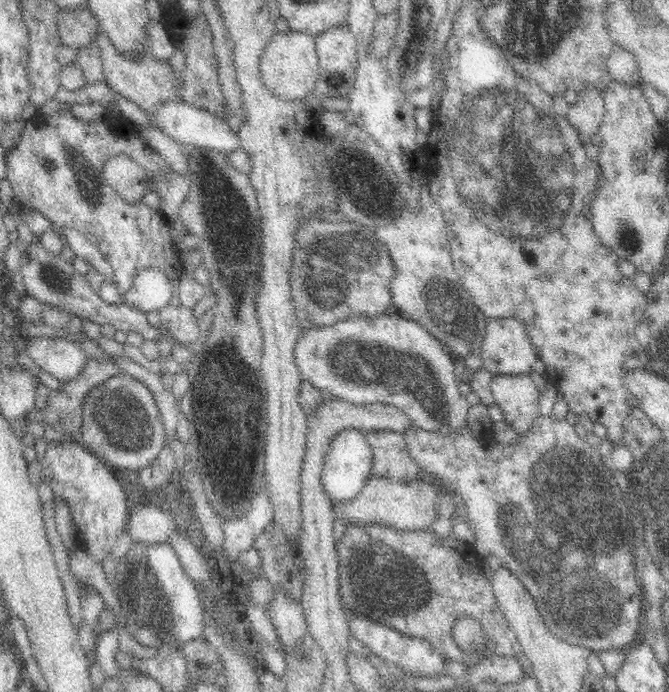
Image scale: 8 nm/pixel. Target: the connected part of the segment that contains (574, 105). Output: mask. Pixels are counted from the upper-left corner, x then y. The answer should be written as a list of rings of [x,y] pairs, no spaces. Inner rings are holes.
[[[590,85],[577,92],[577,99],[572,99],[566,117],[580,135],[580,139],[584,140],[584,144],[588,144],[588,137],[596,134],[604,112],[604,90]]]

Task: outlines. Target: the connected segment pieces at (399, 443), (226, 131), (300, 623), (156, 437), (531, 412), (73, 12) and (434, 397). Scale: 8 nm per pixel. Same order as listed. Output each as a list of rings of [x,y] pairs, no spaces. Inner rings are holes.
[[[372,431],[365,435],[372,451],[371,478],[390,479],[404,485],[422,478],[422,472],[410,458],[401,433]]]
[[[176,99],[163,100],[157,107],[149,113],[144,109],[136,110],[136,118],[132,121],[140,130],[156,128],[164,136],[174,140],[183,150],[190,148],[206,148],[209,153],[227,154],[239,146],[238,136],[234,136],[228,122],[216,118],[208,111],[202,110],[194,105]]]
[[[274,591],[275,603],[267,614],[282,639],[282,645],[286,647],[286,654],[290,654],[300,639],[307,634],[303,608],[300,602],[290,602],[281,592]]]
[[[116,373],[90,389],[81,404],[81,429],[77,441],[119,475],[144,468],[162,448],[165,428],[152,393],[139,380]]]
[[[526,373],[495,375],[490,390],[503,419],[517,428],[517,436],[525,433],[540,414],[538,403],[541,392]]]
[[[58,7],[55,17],[61,43],[72,50],[81,49],[90,43],[93,32],[98,29],[97,19],[84,7]]]
[[[393,311],[386,312],[382,316],[352,316],[352,318],[343,318],[335,324],[328,327],[309,329],[302,331],[298,336],[293,352],[295,363],[297,364],[300,376],[302,379],[310,381],[321,392],[330,392],[337,399],[342,399],[357,405],[382,403],[388,406],[393,406],[404,413],[404,416],[411,422],[412,425],[418,428],[428,429],[428,431],[450,432],[453,434],[455,430],[467,424],[467,416],[469,405],[466,402],[465,396],[458,389],[460,380],[456,377],[456,358],[452,352],[444,344],[440,343],[422,324],[417,320],[402,316],[396,316]]]

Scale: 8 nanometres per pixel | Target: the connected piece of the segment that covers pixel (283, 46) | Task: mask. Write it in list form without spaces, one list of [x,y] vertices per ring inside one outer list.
[[[288,32],[286,34],[274,35],[272,42],[266,46],[260,57],[259,75],[265,89],[284,102],[303,101],[304,97],[313,93],[318,72],[318,59],[315,49],[315,37],[304,32]]]

